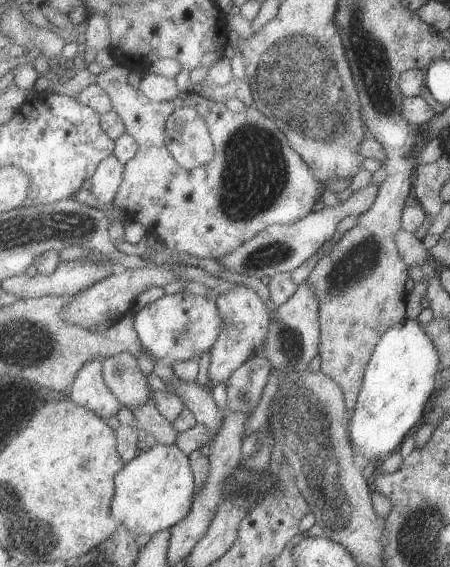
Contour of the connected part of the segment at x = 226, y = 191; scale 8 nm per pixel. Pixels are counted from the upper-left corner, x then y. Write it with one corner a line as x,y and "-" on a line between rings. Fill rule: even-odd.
115,63
98,75
78,72
73,80
67,80
63,92
78,95
89,85
97,83
113,99
114,109
120,114
127,127
127,133
140,144
139,152
126,164
123,184
119,187
114,204
143,232
155,233
175,252
185,252
198,258
221,259
237,250
248,240
255,238
269,226
279,223
290,225
311,213
319,190
325,183
317,174
312,174
306,160
290,145
286,132
271,117
266,117
256,106
247,107
240,113
231,111
224,103
197,95
195,92
180,93
175,100
162,103
151,100
130,83
132,69
-
183,107
193,107
206,120
216,148
214,159
194,171
184,169
175,160
166,143
166,124
170,116

